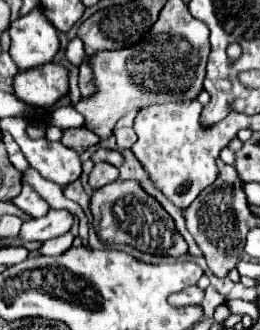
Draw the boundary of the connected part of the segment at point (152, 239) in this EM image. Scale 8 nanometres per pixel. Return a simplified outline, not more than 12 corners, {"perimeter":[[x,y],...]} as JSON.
{"perimeter":[[134,179],[90,199],[102,241],[182,257],[174,219]]}

